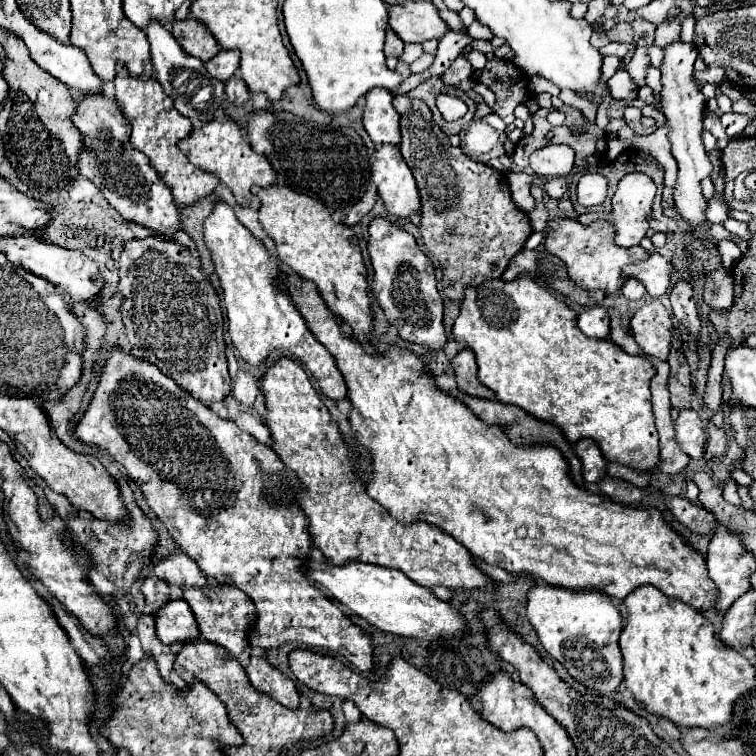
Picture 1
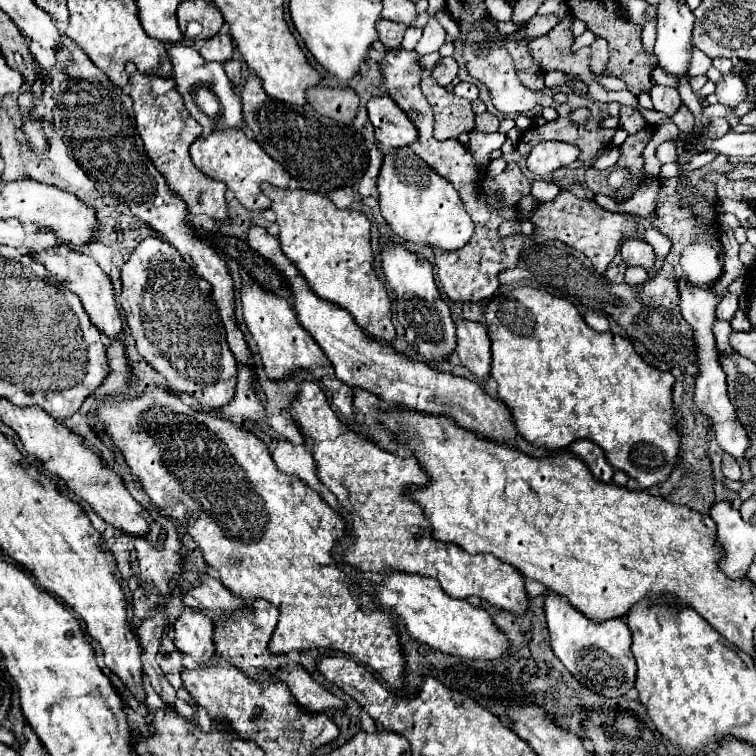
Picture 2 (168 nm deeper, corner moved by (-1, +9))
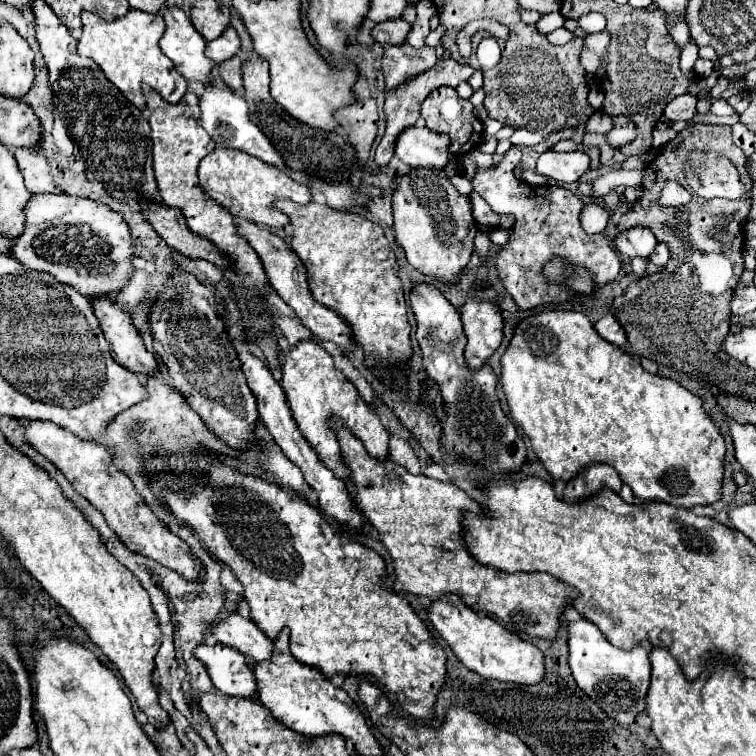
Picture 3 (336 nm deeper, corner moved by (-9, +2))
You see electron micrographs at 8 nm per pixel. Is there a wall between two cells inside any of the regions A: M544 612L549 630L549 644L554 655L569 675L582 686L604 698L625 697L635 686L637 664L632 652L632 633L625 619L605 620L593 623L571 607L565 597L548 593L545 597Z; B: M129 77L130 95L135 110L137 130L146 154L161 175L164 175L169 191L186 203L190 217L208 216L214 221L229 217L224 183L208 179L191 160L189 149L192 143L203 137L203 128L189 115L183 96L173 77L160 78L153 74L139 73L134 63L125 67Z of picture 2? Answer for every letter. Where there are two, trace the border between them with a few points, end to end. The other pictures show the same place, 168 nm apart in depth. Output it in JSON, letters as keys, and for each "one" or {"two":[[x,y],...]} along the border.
{"A":"one","B":"one"}

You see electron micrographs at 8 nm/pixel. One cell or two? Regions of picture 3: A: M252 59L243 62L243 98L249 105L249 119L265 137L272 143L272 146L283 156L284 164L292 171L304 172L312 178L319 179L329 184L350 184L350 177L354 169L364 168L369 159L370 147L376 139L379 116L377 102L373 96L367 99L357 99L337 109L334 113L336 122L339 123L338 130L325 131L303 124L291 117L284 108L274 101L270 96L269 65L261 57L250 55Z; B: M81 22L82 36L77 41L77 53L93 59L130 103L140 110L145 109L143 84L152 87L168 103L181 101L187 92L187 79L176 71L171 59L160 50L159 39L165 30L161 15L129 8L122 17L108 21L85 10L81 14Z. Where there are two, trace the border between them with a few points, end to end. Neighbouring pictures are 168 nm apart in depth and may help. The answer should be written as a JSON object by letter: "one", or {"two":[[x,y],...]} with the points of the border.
{"A":{"two":[[337,130],[355,148],[356,158],[360,167]]},"B":"one"}

